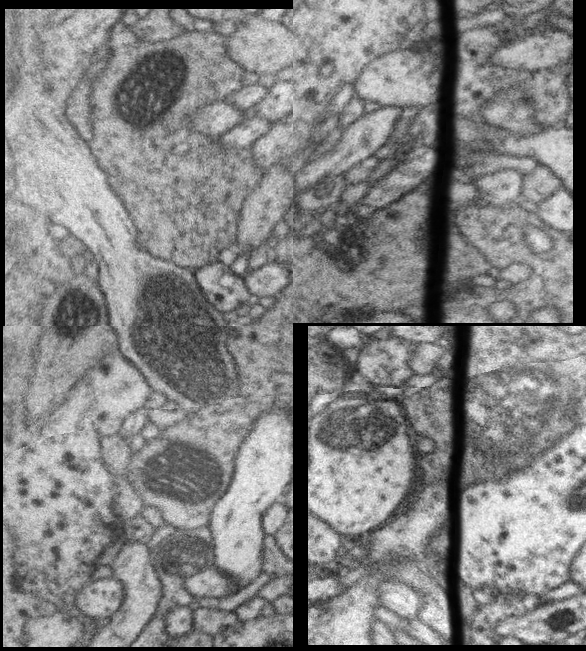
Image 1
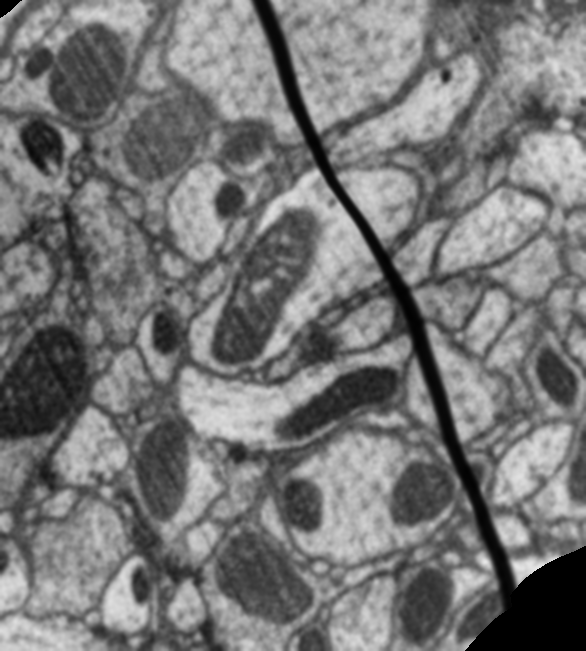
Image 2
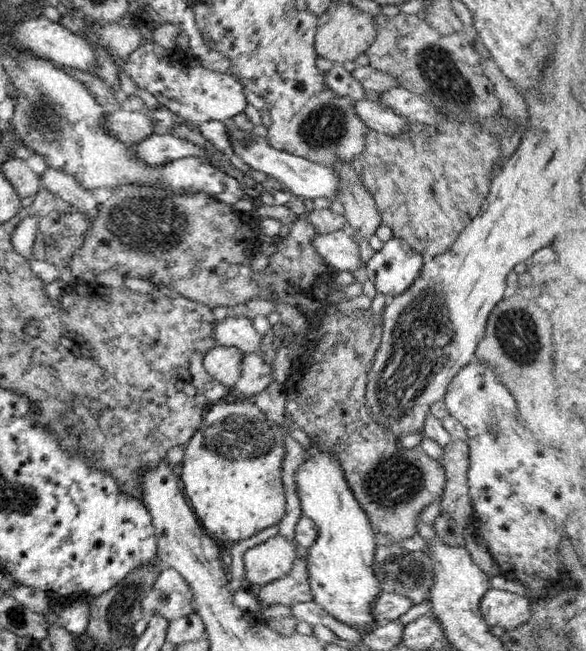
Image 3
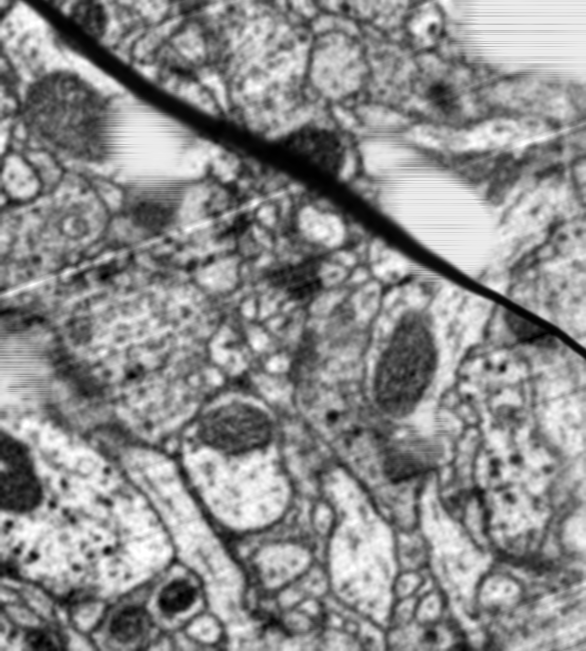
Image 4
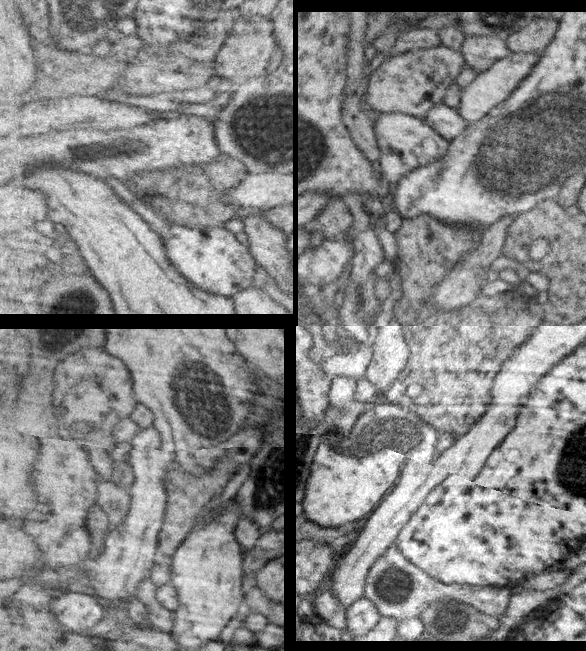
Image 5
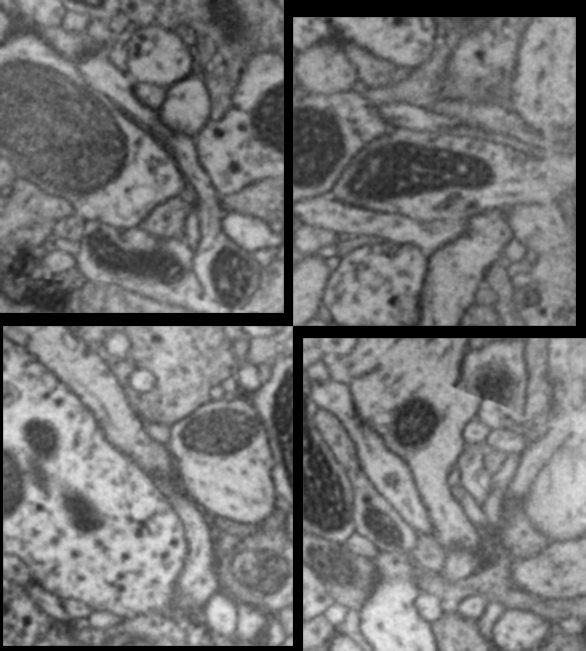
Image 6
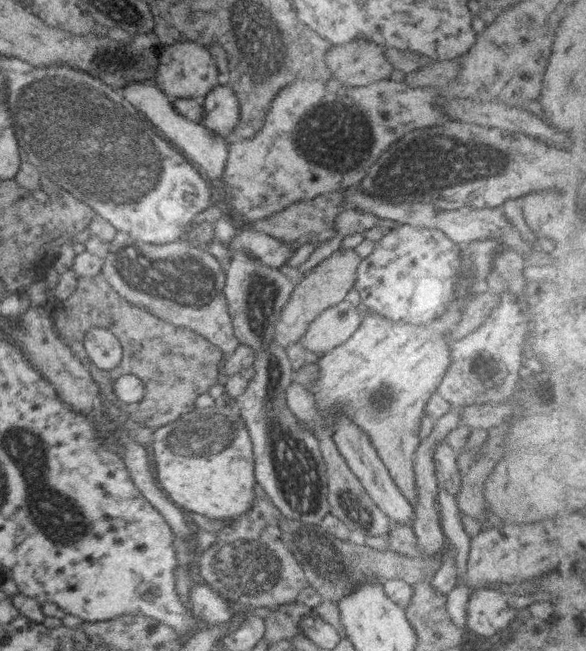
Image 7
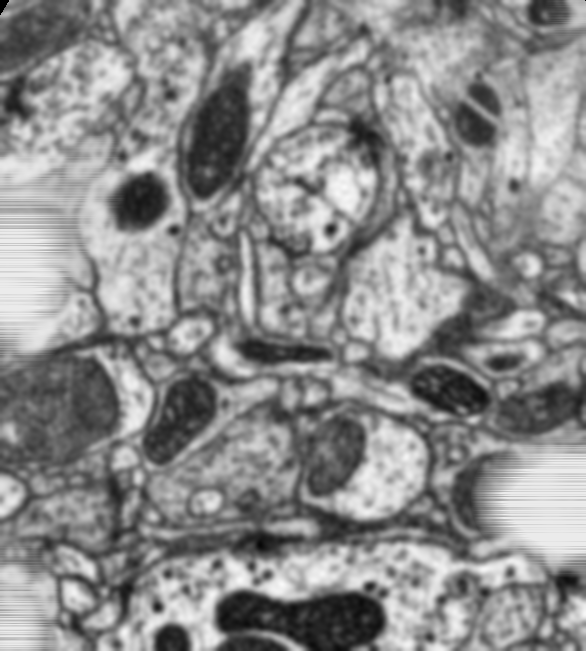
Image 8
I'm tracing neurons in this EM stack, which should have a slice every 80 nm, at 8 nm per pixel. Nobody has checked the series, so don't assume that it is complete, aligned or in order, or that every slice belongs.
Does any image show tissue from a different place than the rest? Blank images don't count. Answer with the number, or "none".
2

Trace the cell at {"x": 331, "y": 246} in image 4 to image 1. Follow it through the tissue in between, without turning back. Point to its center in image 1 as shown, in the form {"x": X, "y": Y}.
{"x": 268, "y": 281}

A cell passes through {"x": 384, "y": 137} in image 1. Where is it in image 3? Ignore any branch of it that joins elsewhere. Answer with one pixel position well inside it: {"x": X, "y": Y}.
{"x": 301, "y": 178}

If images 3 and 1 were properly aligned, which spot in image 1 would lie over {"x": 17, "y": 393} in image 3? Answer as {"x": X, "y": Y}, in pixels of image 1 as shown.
{"x": 570, "y": 390}

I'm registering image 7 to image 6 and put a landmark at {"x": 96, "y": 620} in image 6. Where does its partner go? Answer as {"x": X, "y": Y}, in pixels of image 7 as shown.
{"x": 68, "y": 620}

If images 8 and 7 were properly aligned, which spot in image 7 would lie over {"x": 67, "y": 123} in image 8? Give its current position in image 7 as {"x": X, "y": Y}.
{"x": 377, "y": 26}

